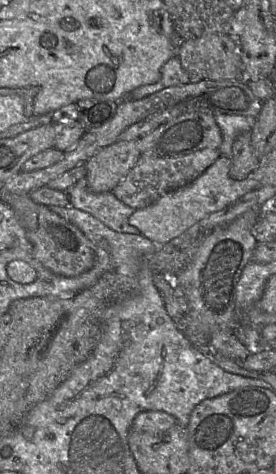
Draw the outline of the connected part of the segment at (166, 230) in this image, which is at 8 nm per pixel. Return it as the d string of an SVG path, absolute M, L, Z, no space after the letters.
M221 155L206 171L188 185L168 192L147 207L136 209L129 217L129 223L148 239L157 244L166 244L189 228L233 203L246 193L258 188L260 183L248 176L236 180L230 176L231 159Z

